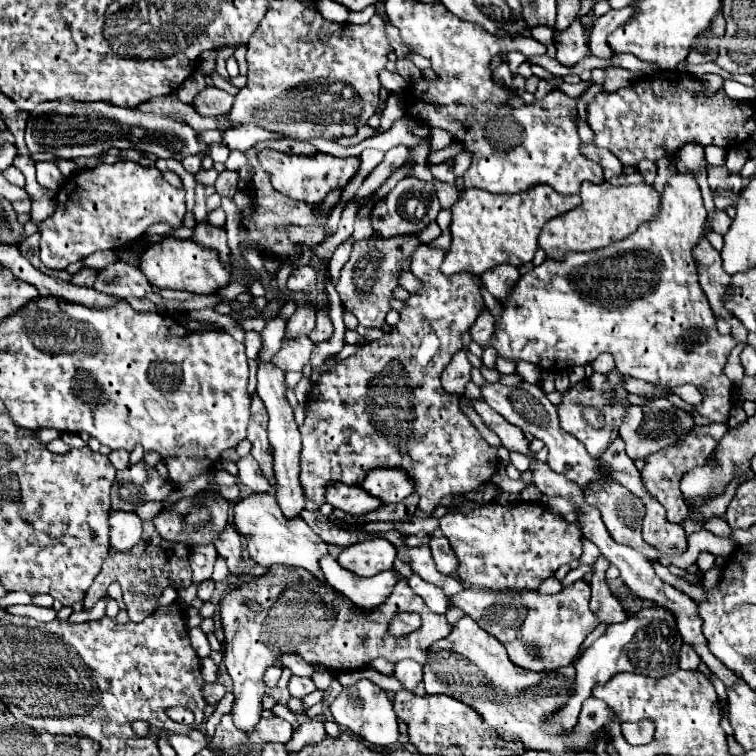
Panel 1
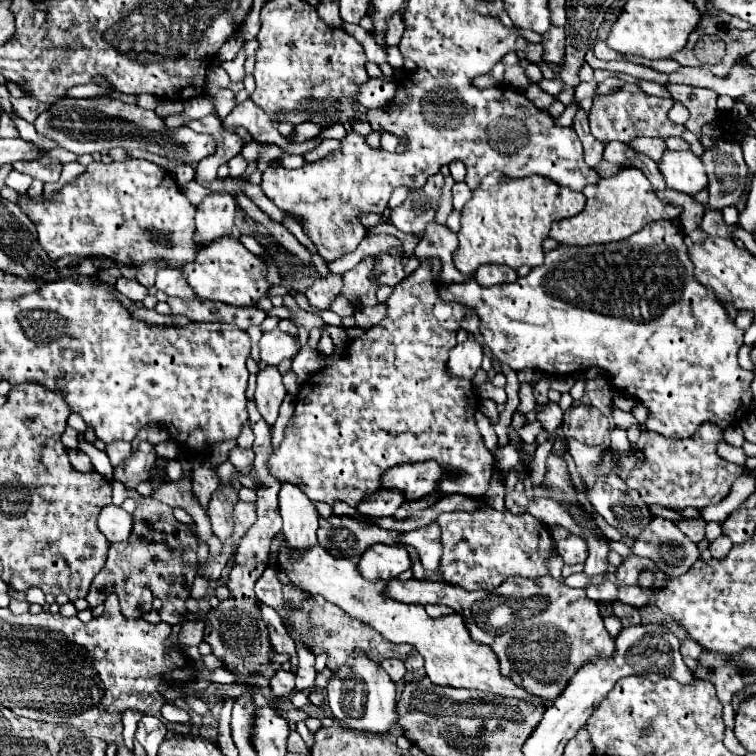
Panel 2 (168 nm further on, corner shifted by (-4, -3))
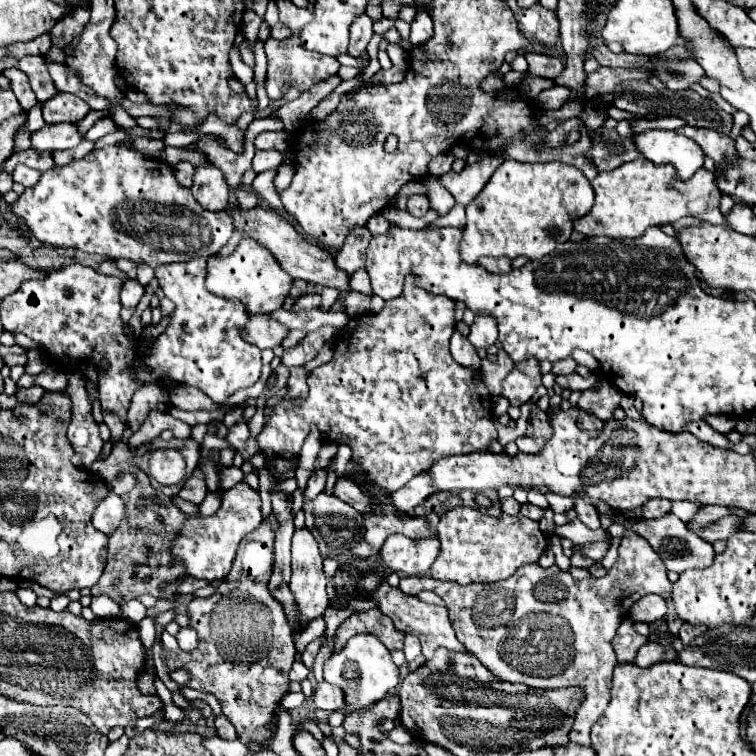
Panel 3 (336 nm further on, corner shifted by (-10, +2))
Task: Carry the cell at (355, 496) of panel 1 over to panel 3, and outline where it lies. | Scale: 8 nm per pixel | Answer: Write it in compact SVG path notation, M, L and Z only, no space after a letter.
M423 472L419 476L415 476L411 482L407 482L407 486L391 492L391 500L399 512L413 514L415 506L419 506L425 498L429 498L435 492L439 492L439 490L431 484L429 474Z

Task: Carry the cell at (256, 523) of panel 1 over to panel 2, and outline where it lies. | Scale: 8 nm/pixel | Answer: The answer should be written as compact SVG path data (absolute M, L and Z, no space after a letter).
M281 541L277 561L281 569L289 575L289 579L311 595L321 595L329 603L341 607L351 619L357 619L365 625L377 629L391 643L409 643L415 645L419 655L425 659L425 671L433 685L441 687L457 687L457 689L475 689L483 693L493 693L501 697L515 697L527 703L533 703L537 709L545 707L547 701L517 687L517 683L509 677L501 675L501 667L497 655L489 645L475 641L463 621L461 615L449 615L433 619L425 613L421 605L407 605L393 599L383 597L385 583L369 583L357 575L357 567L349 559L337 559L329 551L325 551L319 543L313 547L305 547L297 551Z

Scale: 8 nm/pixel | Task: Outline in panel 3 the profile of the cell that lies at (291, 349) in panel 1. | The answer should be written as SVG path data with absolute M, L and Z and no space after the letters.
M251 316L245 326L239 328L243 338L255 346L263 348L275 348L283 342L287 336L287 328L269 316Z

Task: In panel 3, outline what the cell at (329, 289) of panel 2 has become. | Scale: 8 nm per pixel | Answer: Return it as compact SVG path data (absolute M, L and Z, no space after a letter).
M357 226L353 228L343 246L337 250L337 256L335 256L335 262L341 270L345 270L347 274L353 274L357 268L363 268L365 266L365 250L367 250L367 244L371 240L371 232L365 228L365 226Z

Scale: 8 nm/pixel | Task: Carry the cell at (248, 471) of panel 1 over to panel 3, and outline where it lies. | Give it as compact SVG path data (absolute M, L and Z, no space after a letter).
M237 422L235 426L229 428L229 434L227 434L227 440L233 448L241 450L245 444L247 444L247 438L249 438L249 430L247 430L247 424L245 422Z

